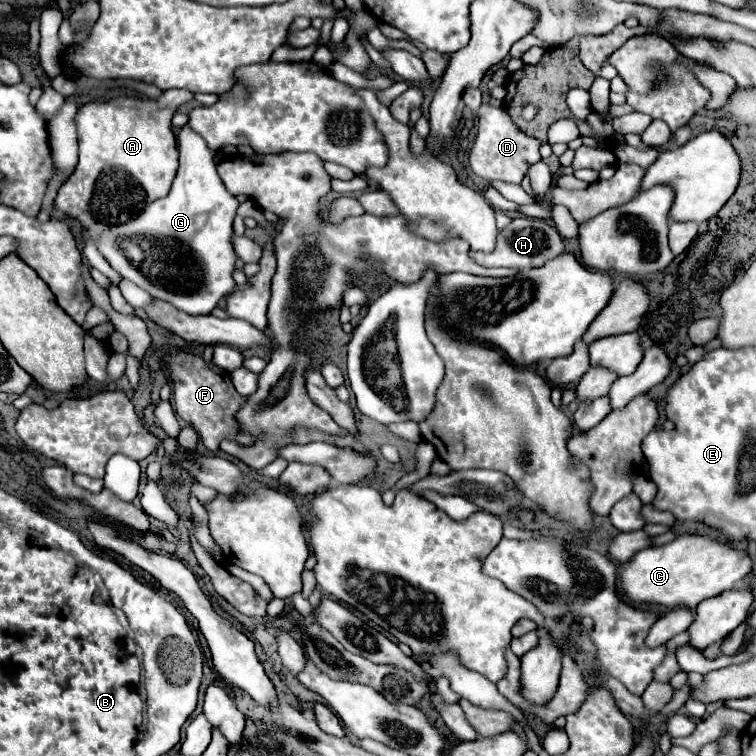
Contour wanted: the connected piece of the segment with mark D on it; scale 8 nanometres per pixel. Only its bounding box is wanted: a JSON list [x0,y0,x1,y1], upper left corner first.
[470,105,542,183]

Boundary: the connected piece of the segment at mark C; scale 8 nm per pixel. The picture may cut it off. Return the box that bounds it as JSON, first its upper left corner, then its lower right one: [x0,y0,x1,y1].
[620,535,752,609]

